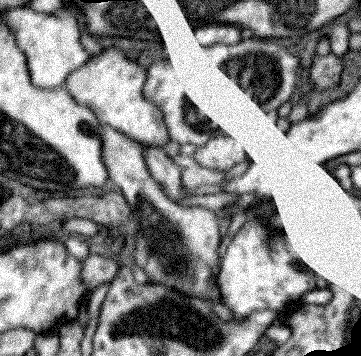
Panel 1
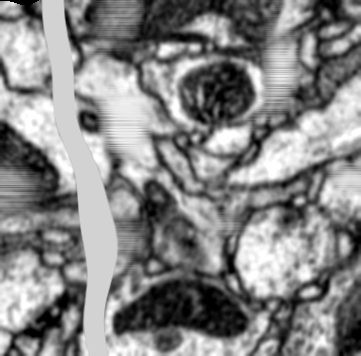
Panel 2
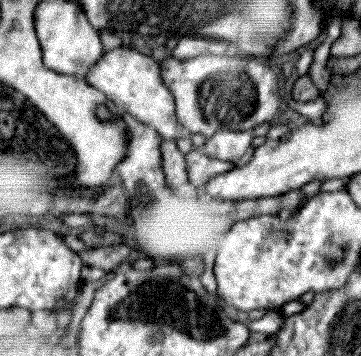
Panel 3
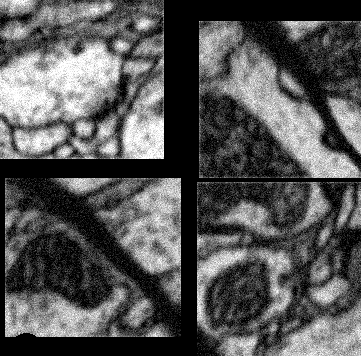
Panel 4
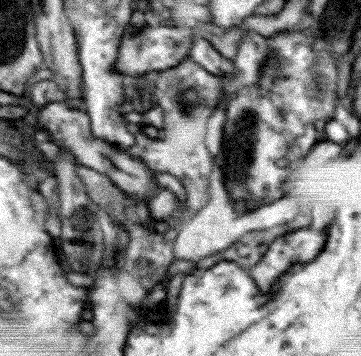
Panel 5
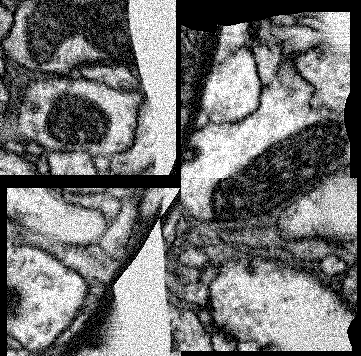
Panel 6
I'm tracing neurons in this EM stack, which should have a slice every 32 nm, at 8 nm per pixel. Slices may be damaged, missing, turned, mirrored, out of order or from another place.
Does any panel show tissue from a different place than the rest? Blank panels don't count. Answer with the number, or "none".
5

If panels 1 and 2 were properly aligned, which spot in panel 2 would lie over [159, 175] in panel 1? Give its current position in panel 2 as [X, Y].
[169, 164]

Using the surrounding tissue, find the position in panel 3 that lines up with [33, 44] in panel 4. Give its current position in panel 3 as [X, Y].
[6, 229]

